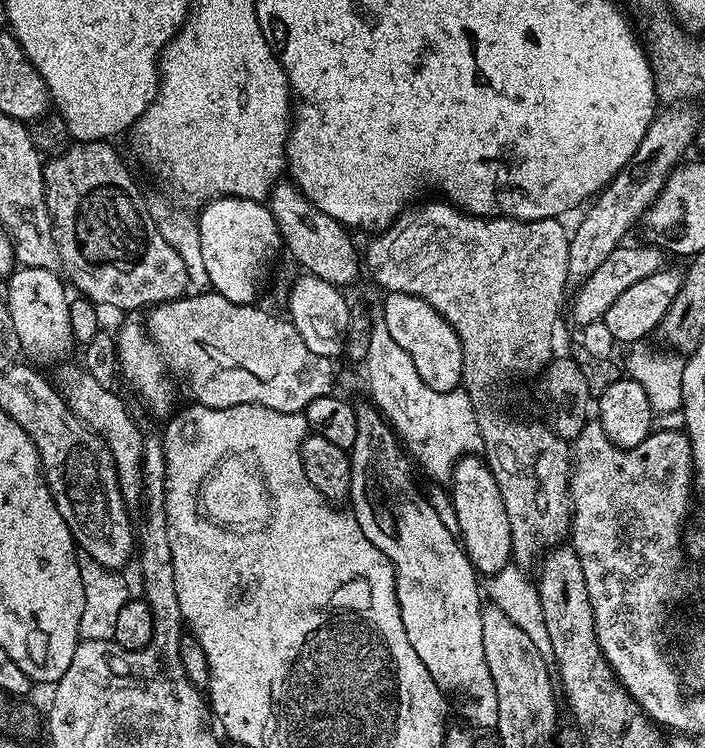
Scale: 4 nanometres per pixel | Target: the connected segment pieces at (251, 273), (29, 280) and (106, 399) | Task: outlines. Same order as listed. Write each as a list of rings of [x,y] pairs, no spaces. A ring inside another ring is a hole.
[[[222,196],[213,198],[203,205],[198,213],[198,223],[202,244],[203,263],[209,274],[211,291],[222,294],[222,298],[230,298],[230,302],[239,304],[256,304],[260,291],[268,280],[268,271],[276,260],[276,255],[282,252],[280,231],[276,225],[274,214],[267,203],[259,200],[243,200],[237,196]]]
[[[17,267],[6,281],[8,296],[6,303],[18,332],[20,347],[23,355],[29,361],[60,360],[74,345],[72,327],[68,317],[66,299],[64,300],[65,285],[56,281],[57,273],[51,268]],[[48,284],[43,292],[40,287]],[[64,287],[64,288],[63,288]],[[28,356],[29,357],[28,357]]]
[[[83,367],[64,368],[60,372],[58,388],[70,410],[92,432],[98,433],[104,439],[104,445],[112,451],[114,466],[118,474],[118,486],[122,490],[122,498],[129,509],[141,507],[144,498],[144,483],[142,482],[142,450],[145,435],[140,432],[134,417],[128,413],[128,408],[115,396],[113,389],[102,385]]]

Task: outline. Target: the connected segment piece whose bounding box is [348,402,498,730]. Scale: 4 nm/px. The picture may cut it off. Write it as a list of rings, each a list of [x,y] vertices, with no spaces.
[[[357,403],[355,410],[358,431],[348,458],[350,511],[356,517],[358,526],[362,526],[362,534],[366,534],[366,538],[370,538],[370,542],[378,546],[378,550],[382,550],[382,554],[396,571],[396,601],[402,614],[402,626],[406,630],[410,646],[414,646],[418,658],[422,658],[422,666],[426,666],[430,678],[434,678],[434,682],[444,691],[455,711],[456,708],[460,711],[461,718],[469,720],[464,722],[473,729],[495,729],[498,722],[498,697],[483,656],[483,607],[482,601],[480,602],[481,581],[478,573],[464,553],[464,545],[460,543],[457,533],[450,524],[448,529],[447,522],[436,513],[435,506],[424,499],[419,486],[412,481],[413,465],[401,441],[392,431],[392,425],[371,403]]]

